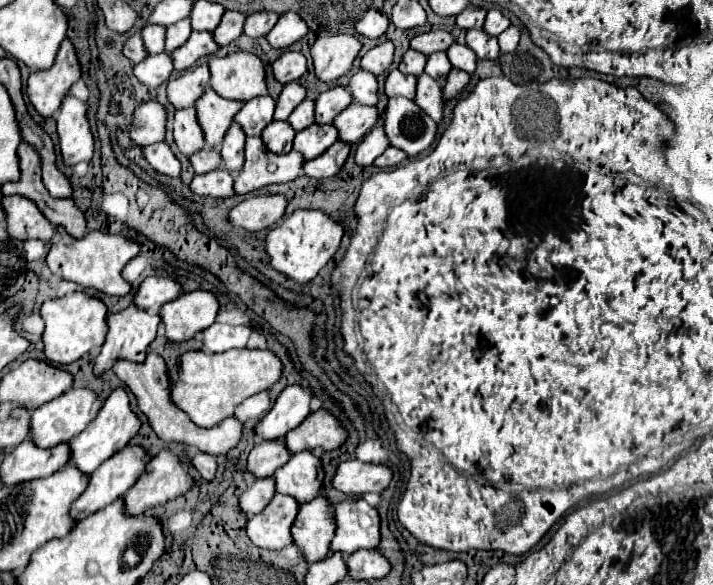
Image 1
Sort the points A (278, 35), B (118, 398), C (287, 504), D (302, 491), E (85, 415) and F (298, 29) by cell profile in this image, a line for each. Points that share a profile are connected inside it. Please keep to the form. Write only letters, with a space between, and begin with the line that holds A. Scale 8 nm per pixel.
A F
B
C
D
E

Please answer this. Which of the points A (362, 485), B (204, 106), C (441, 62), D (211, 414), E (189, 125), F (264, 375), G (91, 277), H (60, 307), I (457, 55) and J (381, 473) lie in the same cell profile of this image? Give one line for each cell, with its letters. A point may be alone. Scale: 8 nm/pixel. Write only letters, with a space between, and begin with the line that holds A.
A J
B
C
D F
E
G
H
I

